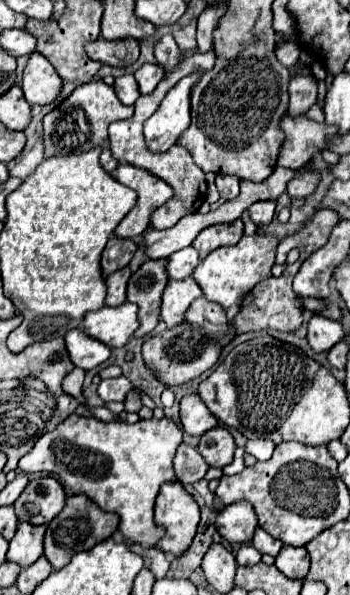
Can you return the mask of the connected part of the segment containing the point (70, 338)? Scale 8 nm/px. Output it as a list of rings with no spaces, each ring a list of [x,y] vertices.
[[[81,329],[69,331],[65,335],[65,343],[67,343],[67,351],[69,351],[71,361],[85,371],[99,367],[111,355],[111,349],[105,343],[89,337]]]

